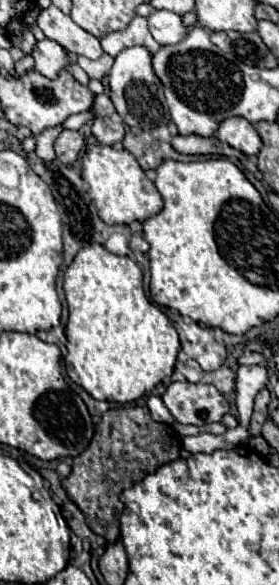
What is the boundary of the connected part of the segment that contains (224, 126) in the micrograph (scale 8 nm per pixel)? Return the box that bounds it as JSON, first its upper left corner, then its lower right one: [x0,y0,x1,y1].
[215,116,261,156]

